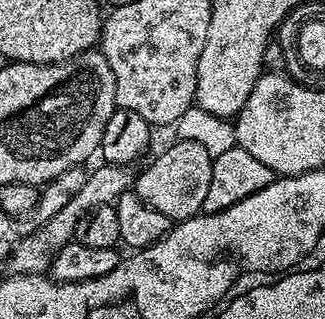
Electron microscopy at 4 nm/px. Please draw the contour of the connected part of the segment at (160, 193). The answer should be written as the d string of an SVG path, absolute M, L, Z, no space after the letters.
M174 140L145 170L135 177L135 192L138 199L147 207L155 207L163 215L167 215L174 223L186 221L201 212L203 199L211 184L211 167L213 157L207 153L200 143Z

